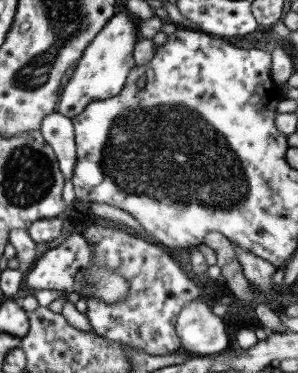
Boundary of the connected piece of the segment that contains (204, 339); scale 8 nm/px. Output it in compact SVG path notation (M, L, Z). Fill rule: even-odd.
M200 296L178 312L175 332L190 356L213 356L231 346L221 317L210 312Z

